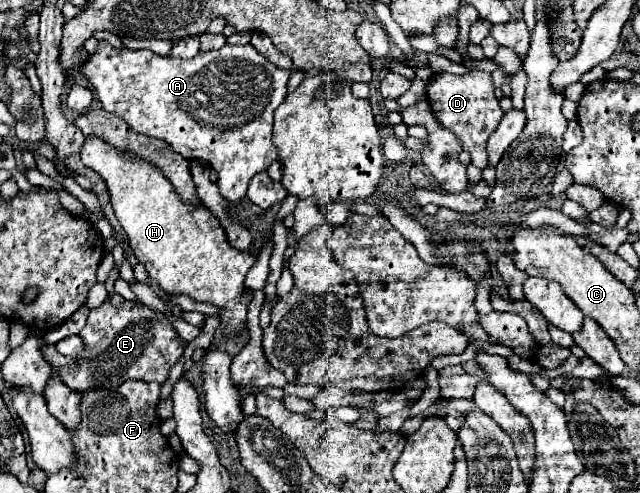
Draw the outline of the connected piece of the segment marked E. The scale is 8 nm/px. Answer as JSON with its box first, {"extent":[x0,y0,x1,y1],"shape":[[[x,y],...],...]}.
{"extent":[41,297,187,391],"shape":[[[107,297],[105,303],[97,309],[91,309],[87,325],[81,329],[81,339],[85,341],[85,351],[78,359],[67,359],[55,348],[55,345],[41,345],[41,353],[49,361],[61,379],[75,391],[117,387],[125,379],[157,381],[165,383],[169,369],[183,355],[187,343],[181,339],[171,323],[171,319],[155,309],[149,309],[137,301],[123,301],[119,307]]]}

